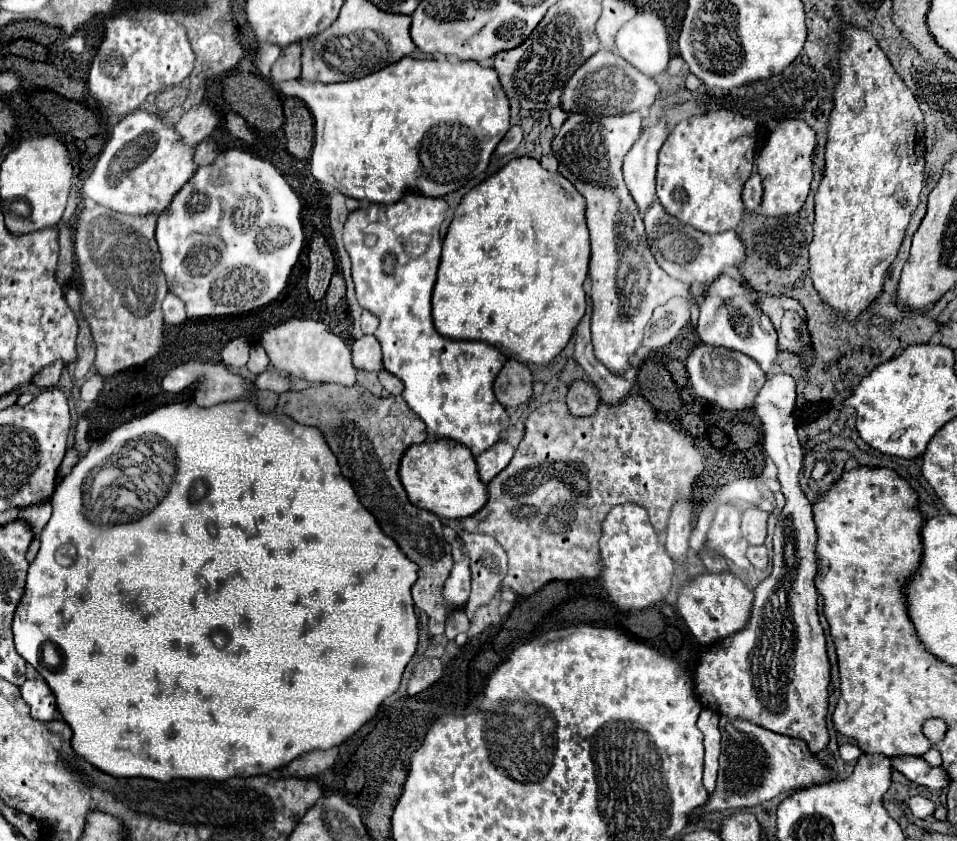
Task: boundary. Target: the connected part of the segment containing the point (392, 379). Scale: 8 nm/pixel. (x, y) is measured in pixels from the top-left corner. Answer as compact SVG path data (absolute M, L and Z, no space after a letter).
M380 372L378 374L378 378L380 378L380 384L390 392L390 394L402 394L402 390L404 390L404 384L396 378L396 376L392 376L390 372Z

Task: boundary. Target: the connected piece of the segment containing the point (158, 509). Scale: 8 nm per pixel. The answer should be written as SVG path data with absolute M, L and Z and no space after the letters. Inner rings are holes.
M234 400L234 402L222 402L216 404L212 408L200 408L194 402L180 402L180 404L168 404L162 408L156 408L154 412L150 412L148 416L140 416L140 420L130 420L128 424L122 424L120 428L112 430L102 442L96 442L90 446L88 454L72 468L72 472L68 476L64 476L64 480L60 482L60 486L56 488L56 492L52 494L52 518L48 520L48 524L44 526L42 534L40 534L40 550L34 558L34 562L28 568L28 580L26 580L26 596L22 598L18 612L14 614L14 646L16 652L28 662L32 664L42 678L46 680L46 684L52 688L54 696L56 696L56 708L58 712L64 716L64 720L68 722L68 726L72 728L72 748L84 756L90 764L94 764L96 768L100 768L102 772L108 772L116 778L152 778L152 780L160 780L160 782L168 782L172 778L208 778L208 780L226 780L232 777L250 777L256 775L266 775L272 770L280 770L282 766L290 764L294 758L298 758L304 752L310 750L326 750L332 748L340 742L344 742L348 736L352 736L364 722L368 722L376 712L378 706L382 704L384 698L388 698L390 694L396 692L402 672L406 668L406 664L412 660L412 656L416 654L416 644L418 644L418 618L414 614L414 602L410 596L410 588L416 582L416 574L418 574L418 564L414 564L412 560L406 558L406 554L400 550L400 546L382 532L380 524L376 522L376 518L362 508L352 484L342 476L340 466L336 456L332 454L330 446L326 444L324 436L318 432L318 428L310 428L310 426L300 426L298 422L294 422L290 416L286 414L276 414L276 412L260 412L250 400ZM108 466L112 466L112 474L116 474L116 478L112 478L110 486L104 484L104 476L100 472L110 470ZM62 544L72 544L76 546L76 562L68 568L60 566L56 562L56 556L62 548ZM212 634L218 634L224 638L222 646L218 648ZM44 638L48 638L50 642L54 642L62 654L62 664L56 670L44 668L42 660L40 660L40 648L44 644Z

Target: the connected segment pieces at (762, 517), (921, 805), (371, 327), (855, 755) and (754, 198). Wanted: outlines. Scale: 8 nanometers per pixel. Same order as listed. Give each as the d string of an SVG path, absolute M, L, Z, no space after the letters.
M750 506L742 514L742 534L750 544L764 544L768 514L756 506Z
M914 796L914 798L910 798L908 800L908 808L910 808L910 812L916 816L916 818L928 818L930 814L934 814L934 804L928 800L928 798L924 798L924 796Z
M364 310L362 316L360 316L360 328L362 328L364 334L374 334L374 330L378 328L378 320L376 320L376 316L374 316L372 312Z
M842 744L839 746L839 754L842 756L842 760L846 760L846 762L852 762L852 760L858 760L860 758L860 748L858 746L854 746L854 744Z
M752 174L748 178L748 182L744 184L744 192L742 192L742 200L744 200L744 206L748 212L754 212L758 210L760 202L762 202L762 178L760 174Z

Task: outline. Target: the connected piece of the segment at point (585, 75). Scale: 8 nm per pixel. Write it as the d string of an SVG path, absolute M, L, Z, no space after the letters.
M600 50L590 56L564 84L560 96L560 108L568 114L588 114L588 116L620 116L640 110L642 106L652 106L660 86L654 78L638 72L622 56L614 52Z

